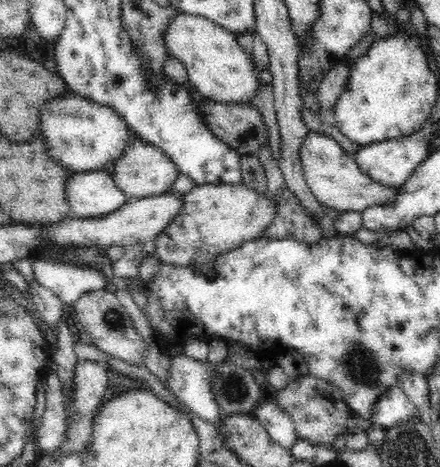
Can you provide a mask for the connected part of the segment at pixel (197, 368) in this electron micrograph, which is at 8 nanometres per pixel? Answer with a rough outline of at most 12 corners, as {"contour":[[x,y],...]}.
{"contour":[[170,358],[166,388],[216,428],[213,365]]}

